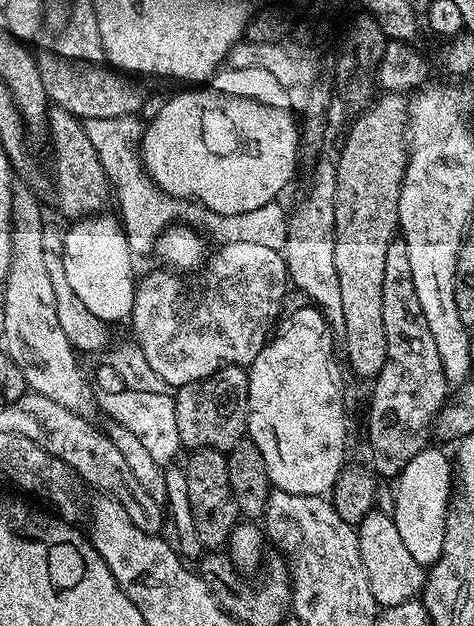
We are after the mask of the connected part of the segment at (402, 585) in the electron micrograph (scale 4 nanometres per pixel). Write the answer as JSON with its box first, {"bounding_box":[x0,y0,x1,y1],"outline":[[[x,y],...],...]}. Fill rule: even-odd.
{"bounding_box":[356,511,426,609],"outline":[[[389,511],[370,512],[356,525],[356,531],[360,542],[360,558],[364,561],[364,570],[368,570],[368,586],[372,586],[372,598],[378,603],[379,609],[400,606],[400,602],[415,599],[426,582],[426,572],[408,554],[408,549],[396,530],[393,515]]]}

